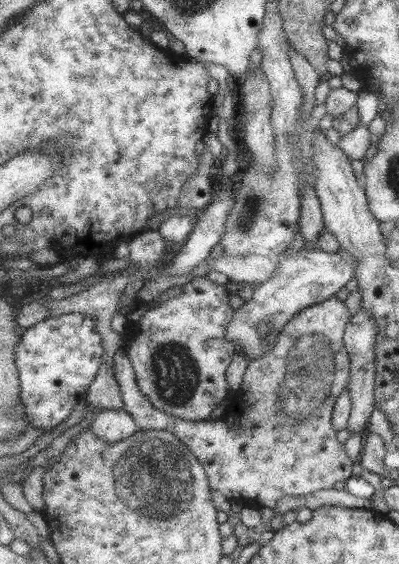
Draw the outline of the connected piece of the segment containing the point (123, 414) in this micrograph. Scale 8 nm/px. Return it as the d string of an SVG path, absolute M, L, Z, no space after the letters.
M125 409L98 410L90 429L100 439L110 443L124 441L140 431L134 417Z

